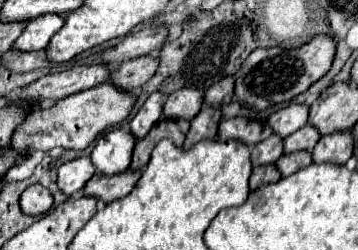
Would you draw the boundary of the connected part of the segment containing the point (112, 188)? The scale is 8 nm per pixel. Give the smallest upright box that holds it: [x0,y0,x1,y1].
[84,171,140,205]

